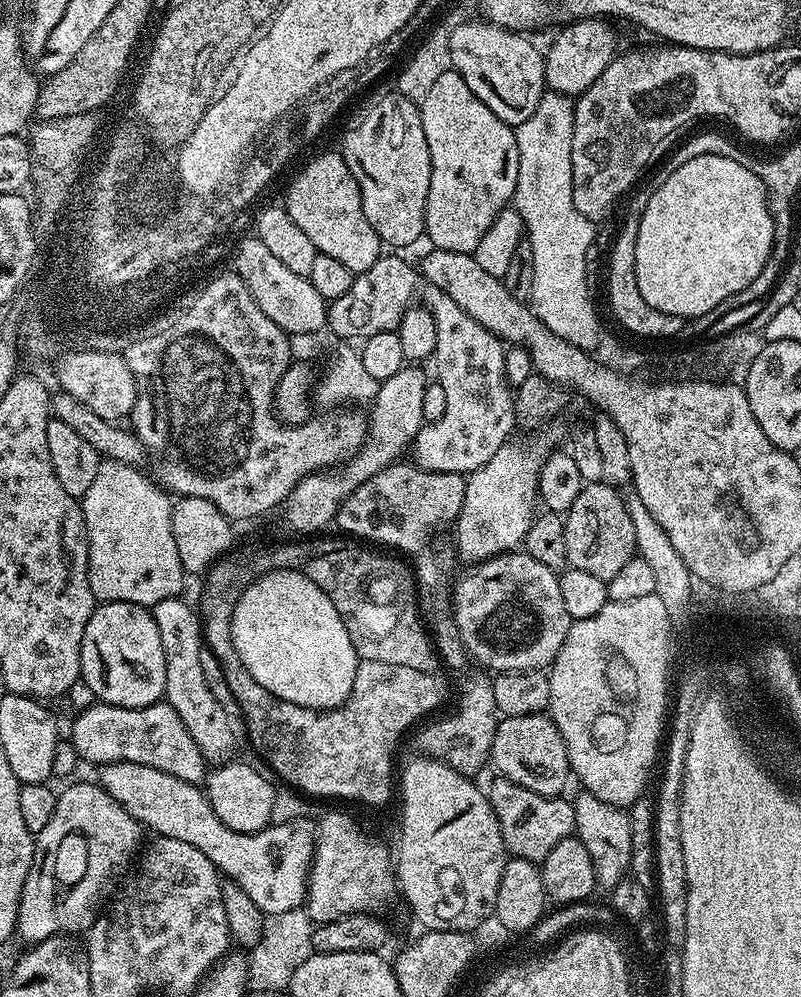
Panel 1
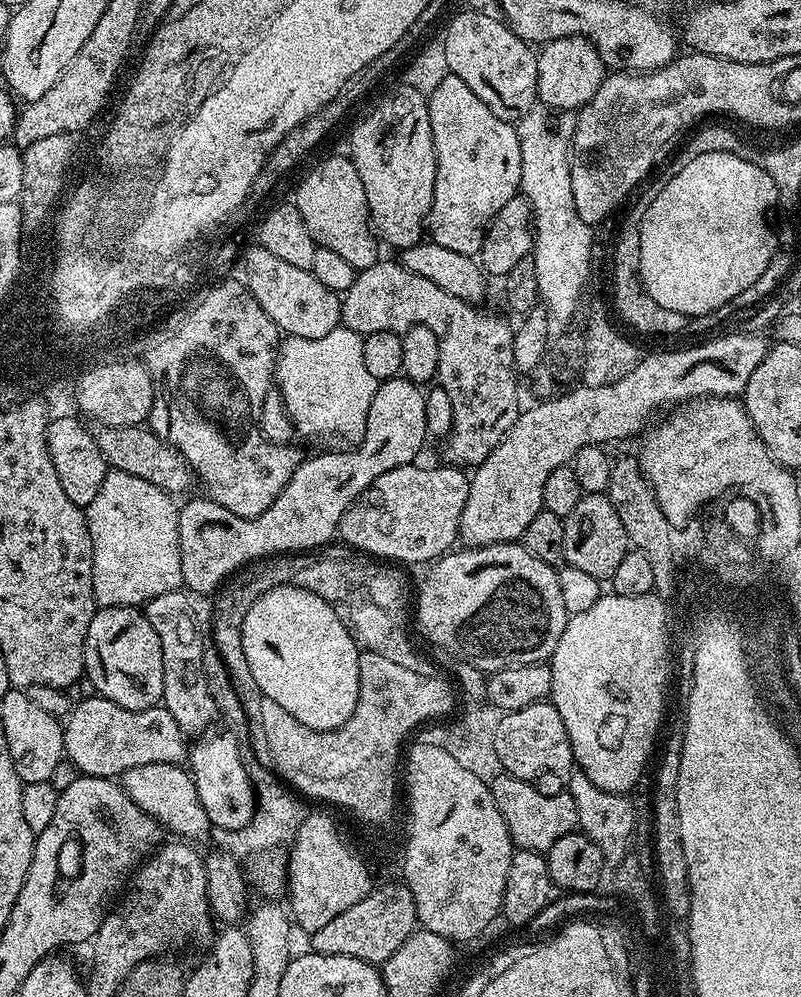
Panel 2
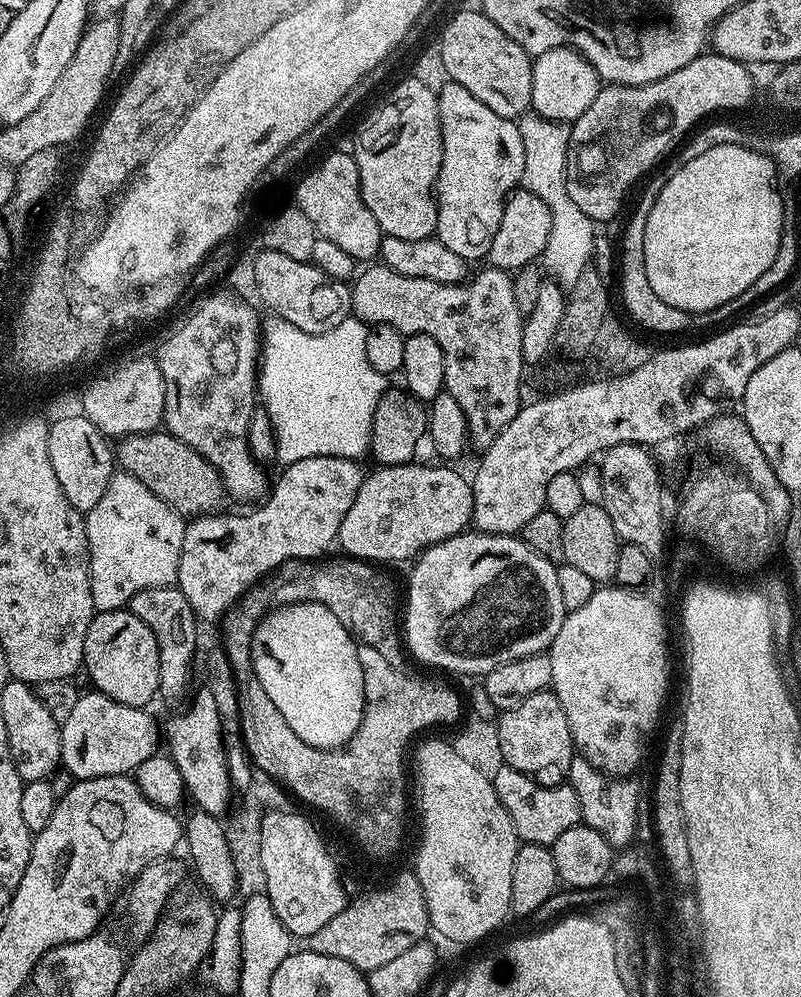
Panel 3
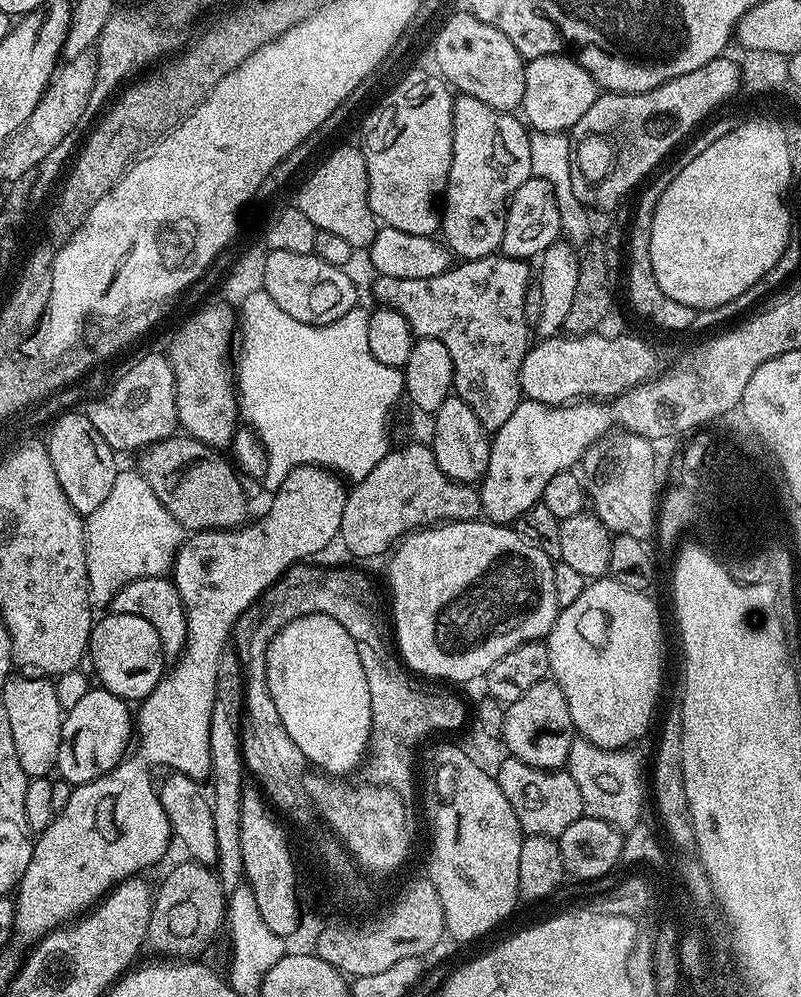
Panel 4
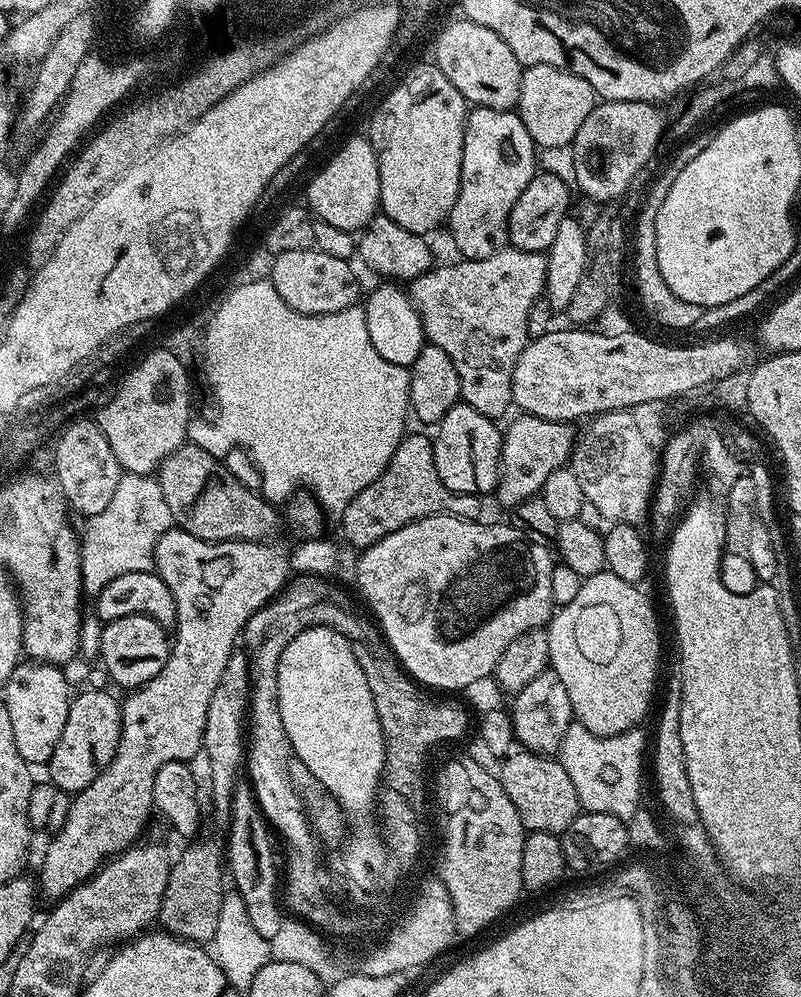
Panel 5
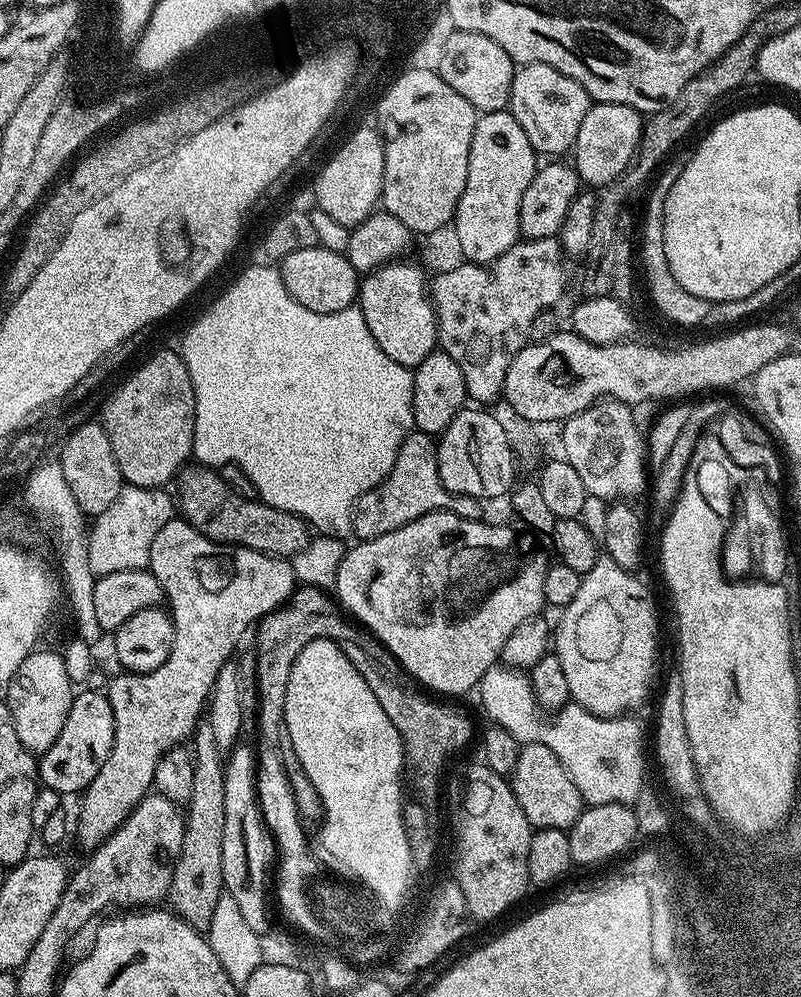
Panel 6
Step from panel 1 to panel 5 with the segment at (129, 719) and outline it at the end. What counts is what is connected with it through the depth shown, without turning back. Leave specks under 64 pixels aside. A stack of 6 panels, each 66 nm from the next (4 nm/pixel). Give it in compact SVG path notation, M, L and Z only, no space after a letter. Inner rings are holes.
M84 692L69 703L62 738L46 766L49 781L59 791L81 792L113 760L120 741L120 706L121 701L108 692Z

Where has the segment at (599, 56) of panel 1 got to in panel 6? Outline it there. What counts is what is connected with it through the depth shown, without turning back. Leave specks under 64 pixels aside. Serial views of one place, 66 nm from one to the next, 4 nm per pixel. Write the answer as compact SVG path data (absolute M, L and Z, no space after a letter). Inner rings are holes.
M525 64L517 67L516 76L512 79L512 93L508 99L513 118L520 123L522 130L526 130L526 138L530 138L537 153L549 152L549 157L556 158L559 152L564 152L575 145L578 138L578 126L582 126L582 118L586 118L590 101L586 90L574 78L554 70L549 64Z

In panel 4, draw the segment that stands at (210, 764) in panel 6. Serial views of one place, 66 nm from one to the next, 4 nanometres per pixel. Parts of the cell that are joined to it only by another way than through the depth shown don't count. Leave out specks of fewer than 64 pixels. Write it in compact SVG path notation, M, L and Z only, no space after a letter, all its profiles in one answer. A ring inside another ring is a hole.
M191 858L185 861L174 865L154 892L146 948L157 952L160 958L203 957L200 955L215 942L219 932L221 935L226 924L226 895L217 873L209 865L197 864Z

